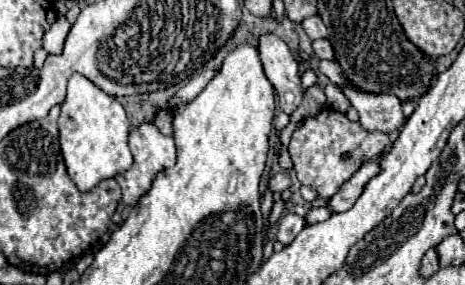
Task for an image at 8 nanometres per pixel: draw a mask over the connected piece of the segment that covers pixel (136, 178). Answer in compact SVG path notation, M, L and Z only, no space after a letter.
M148 121L148 123L142 123L140 127L136 127L134 131L130 131L130 151L134 155L134 165L128 171L116 175L116 181L122 189L122 201L126 205L136 205L136 201L150 189L156 173L162 169L168 169L176 163L176 147L174 147L172 137L162 135L158 131L158 127L152 121Z

